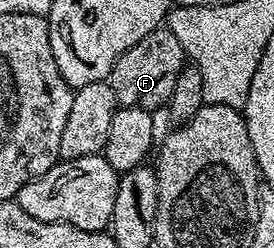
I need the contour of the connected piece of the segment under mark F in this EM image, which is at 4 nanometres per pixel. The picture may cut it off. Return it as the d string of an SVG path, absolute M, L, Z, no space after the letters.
M160 26L149 34L145 34L145 38L137 42L137 46L129 46L129 50L125 50L121 58L117 58L109 77L109 83L120 106L152 110L166 105L168 98L173 94L173 86L177 86L177 78L183 67L185 67L185 53L181 42L177 42L177 34L173 34L165 26Z

